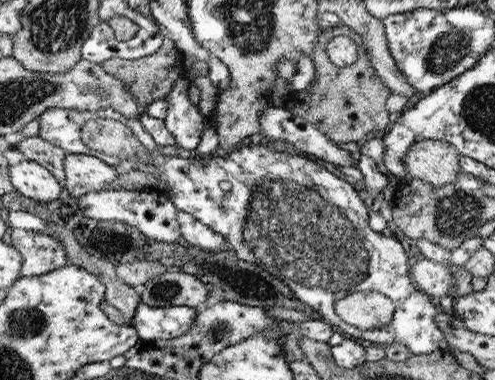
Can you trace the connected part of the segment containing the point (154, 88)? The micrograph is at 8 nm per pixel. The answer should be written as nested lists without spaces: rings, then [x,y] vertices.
[[[163,29],[163,47],[155,53],[155,55],[141,57],[141,59],[123,59],[121,57],[113,57],[105,63],[101,63],[101,67],[105,71],[109,71],[111,75],[115,75],[117,79],[128,80],[128,84],[132,85],[132,91],[138,97],[142,107],[149,107],[151,103],[159,101],[159,99],[167,98],[174,90],[176,81],[186,76],[186,69],[183,64],[182,54],[179,54],[179,48],[175,41],[170,37],[170,33]]]

